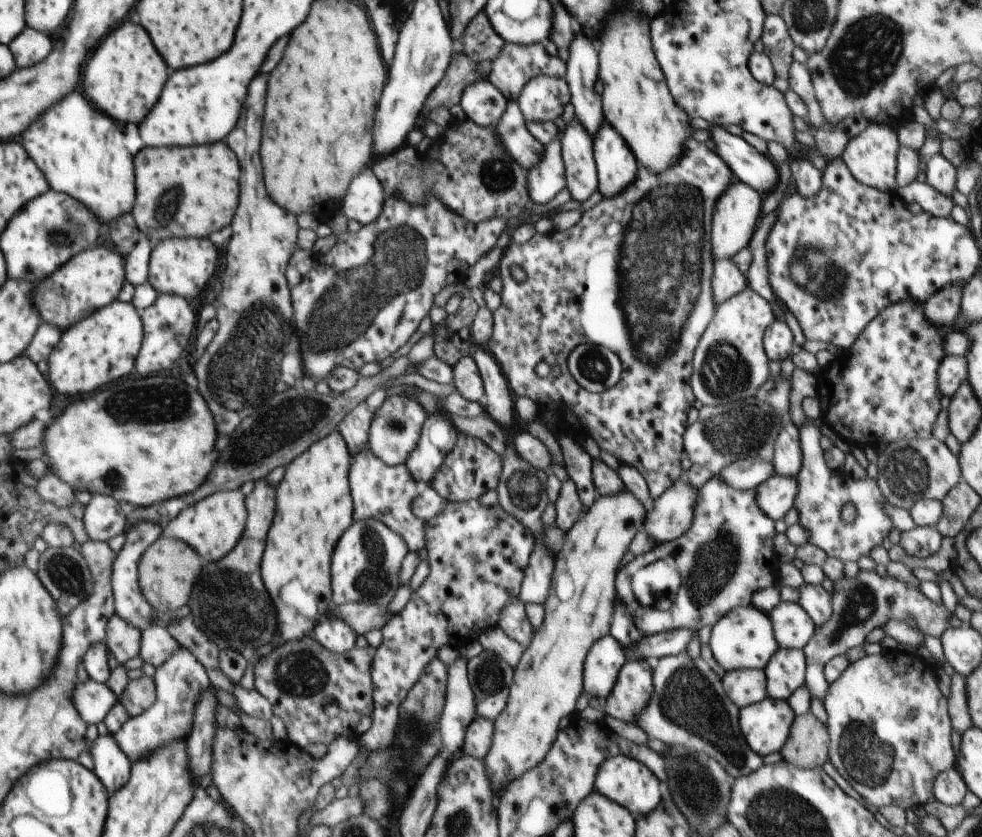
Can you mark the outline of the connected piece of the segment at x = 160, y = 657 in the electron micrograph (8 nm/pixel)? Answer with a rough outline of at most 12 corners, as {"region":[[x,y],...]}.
{"region":[[166,627],[141,631],[139,655],[160,666],[179,642]]}

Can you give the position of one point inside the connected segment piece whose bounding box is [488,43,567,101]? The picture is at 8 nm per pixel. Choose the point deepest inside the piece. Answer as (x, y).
(516, 65)

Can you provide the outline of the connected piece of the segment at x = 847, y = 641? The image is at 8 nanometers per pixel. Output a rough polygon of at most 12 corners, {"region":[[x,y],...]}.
{"region":[[874,571],[835,583],[816,627],[805,686],[823,700],[825,666],[892,618],[940,637],[952,614],[920,589]]}

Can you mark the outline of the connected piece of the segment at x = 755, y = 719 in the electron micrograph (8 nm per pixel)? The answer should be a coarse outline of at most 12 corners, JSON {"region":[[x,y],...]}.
{"region":[[787,700],[739,709],[749,747],[780,752],[795,719]]}

